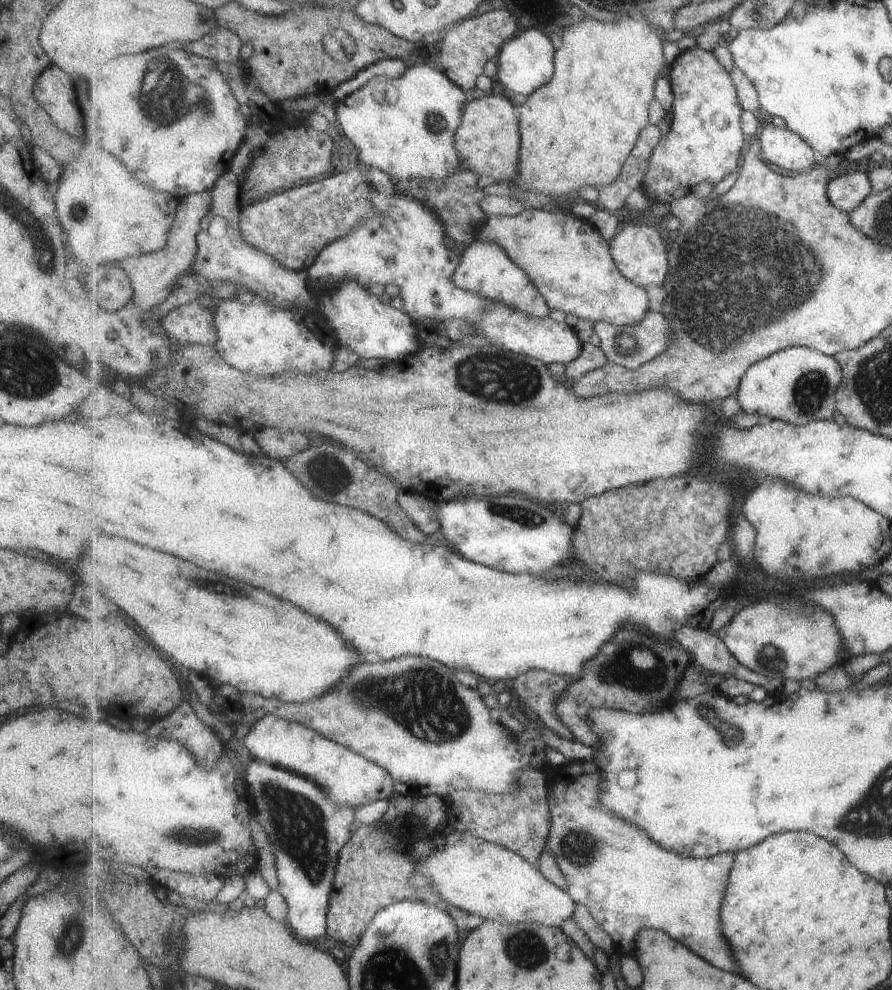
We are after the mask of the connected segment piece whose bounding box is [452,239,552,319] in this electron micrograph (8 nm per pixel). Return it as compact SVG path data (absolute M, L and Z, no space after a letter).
M475 240L462 254L453 282L463 290L480 294L489 300L500 301L511 308L520 310L529 317L547 318L552 308L547 304L542 293L533 284L527 273L515 264L514 260L495 241Z

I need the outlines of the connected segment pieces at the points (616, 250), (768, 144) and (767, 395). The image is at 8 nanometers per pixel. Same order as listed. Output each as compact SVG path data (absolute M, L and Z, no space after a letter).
M626 224L619 234L610 240L610 251L619 270L631 281L640 287L664 286L667 272L670 270L668 250L673 244L669 232L658 226Z
M770 122L762 124L756 139L760 155L789 172L809 171L821 161L811 144L787 127L779 128Z
M786 348L759 361L747 371L738 390L741 410L802 427L815 421L832 421L838 410L838 390L844 383L839 361L813 348Z

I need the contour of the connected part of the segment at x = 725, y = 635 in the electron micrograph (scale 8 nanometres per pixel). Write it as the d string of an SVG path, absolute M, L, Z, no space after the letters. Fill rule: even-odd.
M789 596L748 602L716 635L743 666L768 679L813 680L845 662L844 638L832 612Z

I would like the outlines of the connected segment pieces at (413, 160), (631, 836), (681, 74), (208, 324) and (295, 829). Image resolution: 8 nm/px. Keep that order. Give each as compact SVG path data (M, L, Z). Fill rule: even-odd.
M420 60L401 79L379 76L335 104L341 131L358 151L359 161L378 168L392 179L441 179L462 169L455 136L463 123L469 94L439 68Z
M569 762L566 766L560 769L551 769L548 771L549 780L549 799L550 799L550 811L551 811L551 830L546 838L545 850L554 857L558 868L564 875L565 882L567 884L567 892L570 893L571 898L577 903L581 903L588 906L591 911L593 918L601 925L605 927L605 930L612 936L615 941L615 932L623 936L623 940L629 940L633 942L635 940L635 932L641 932L642 930L649 929L653 926L653 929L668 932L675 940L682 941L687 948L690 948L693 952L698 953L705 960L710 961L711 964L723 968L725 972L737 972L737 964L735 964L733 948L729 948L729 941L727 937L722 933L722 906L724 905L726 899L726 890L728 889L728 884L730 883L730 876L732 868L734 867L736 861L736 854L734 852L727 851L726 853L721 853L718 855L713 855L713 858L695 858L686 857L680 855L679 853L673 854L673 852L667 852L663 850L661 846L657 846L655 842L651 842L647 836L643 836L637 828L625 824L623 820L617 820L613 818L611 814L607 814L600 804L600 787L602 781L602 774L599 771L589 772L589 774L579 774L579 776L574 776L579 772L579 763Z
M696 45L674 59L669 74L675 96L672 125L651 156L649 172L643 180L644 196L671 205L689 196L697 184L719 184L740 168L741 150L745 146L741 114L745 108L737 100L737 90L729 73L712 51Z
M197 302L174 308L161 320L169 336L179 342L215 346L220 338L213 310L204 308Z
M251 762L245 770L244 777L254 796L257 820L266 830L269 847L276 858L276 871L280 882L278 891L288 904L286 923L299 939L321 944L328 934L328 912L330 898L335 889L339 855L342 848L350 843L356 827L354 810L335 804L311 779L269 763Z

